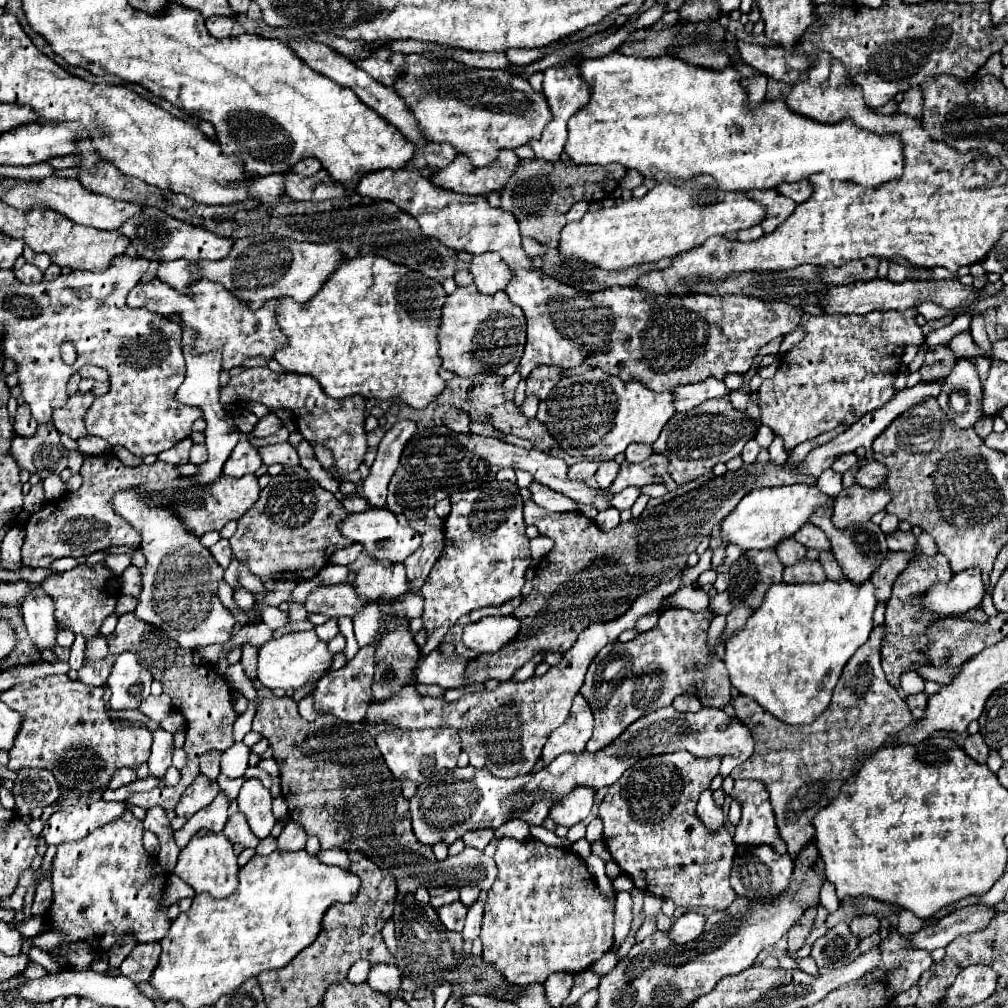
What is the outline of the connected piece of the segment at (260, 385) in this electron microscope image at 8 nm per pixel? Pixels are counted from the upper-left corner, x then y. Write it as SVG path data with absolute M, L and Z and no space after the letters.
M250 368L242 370L240 374L232 376L226 386L226 408L230 406L242 406L246 402L260 402L268 408L286 408L294 414L296 426L304 440L308 440L312 446L324 446L332 450L334 466L328 470L328 474L342 482L344 474L358 470L358 466L364 460L364 454L368 450L366 446L366 430L364 430L364 416L362 416L362 398L350 396L344 400L336 400L324 394L322 386L312 376L302 376L294 372L278 374L270 368Z

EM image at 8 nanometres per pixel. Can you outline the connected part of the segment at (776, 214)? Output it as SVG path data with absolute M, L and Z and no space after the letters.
M748 190L746 194L748 198L766 206L766 218L760 222L766 234L772 232L778 224L782 224L794 212L794 206L796 206L794 200L780 196L776 190Z

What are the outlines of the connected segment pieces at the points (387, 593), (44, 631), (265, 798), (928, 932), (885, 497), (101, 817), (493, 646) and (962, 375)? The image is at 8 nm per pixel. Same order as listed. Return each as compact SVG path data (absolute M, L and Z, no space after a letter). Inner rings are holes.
M372 562L358 570L352 586L362 600L378 602L382 598L394 598L394 594L414 592L405 574L402 563Z
M36 590L34 594L28 594L22 602L22 616L28 630L28 636L32 638L34 646L42 650L52 650L56 644L56 620L54 620L54 602L44 590Z
M248 778L236 798L238 810L246 816L258 838L266 838L276 824L276 818L272 816L272 800L270 790L266 790L258 778Z
M966 906L940 918L934 926L926 926L920 932L908 936L908 946L914 950L928 950L928 952L944 948L960 934L982 930L992 916L994 908L990 906Z
M858 484L844 488L834 498L834 504L836 504L834 524L838 528L846 528L848 524L868 522L876 512L886 508L890 498L892 498L892 494L886 488L866 490L864 486L858 486Z
M82 802L76 806L62 806L54 812L42 830L42 838L46 846L60 846L70 842L80 842L86 834L94 832L96 828L116 820L126 810L124 802Z
M486 616L464 628L462 644L476 654L494 654L516 636L518 624L514 616Z
M958 358L956 364L952 366L950 374L942 382L942 394L938 396L940 408L948 414L950 420L954 420L960 428L970 428L976 424L976 420L982 416L980 404L982 404L982 384L978 370L972 360L968 358ZM952 392L962 392L968 398L968 408L966 412L958 414L950 408L950 394Z

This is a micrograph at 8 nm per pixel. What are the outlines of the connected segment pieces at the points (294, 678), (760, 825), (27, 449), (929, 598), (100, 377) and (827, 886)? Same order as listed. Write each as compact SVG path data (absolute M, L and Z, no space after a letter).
M314 630L306 632L290 632L282 638L268 640L258 650L258 680L274 690L274 688L300 688L306 682L318 682L318 678L332 666L332 654L326 648Z
M736 780L732 798L742 804L742 818L736 826L734 842L738 846L768 844L778 854L786 854L786 842L778 838L778 826L766 786L758 780Z
M52 422L40 424L34 436L14 436L12 452L18 466L28 472L40 474L60 474L68 464L68 448L60 442L60 432Z
M970 568L954 574L950 582L938 582L934 584L924 596L922 596L922 610L934 612L938 616L958 616L966 610L972 610L980 606L980 600L984 596L984 582L980 576L980 570Z
M82 366L82 368L78 370L78 374L80 374L82 378L94 378L94 380L98 380L98 382L108 380L106 370L102 370L102 368L98 368L98 366Z
M824 882L824 886L822 886L822 900L820 900L820 904L822 904L828 912L834 912L834 910L838 908L838 898L836 898L834 886L832 886L830 882Z

